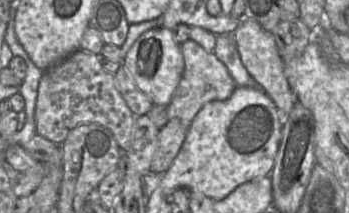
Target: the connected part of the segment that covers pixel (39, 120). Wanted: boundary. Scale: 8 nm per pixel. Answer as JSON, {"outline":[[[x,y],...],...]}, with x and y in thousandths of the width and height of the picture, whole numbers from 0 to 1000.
{"outline":[[[223,235],[158,310],[120,329],[97,535],[106,629],[175,681],[218,592],[275,577],[318,615],[350,709],[372,695],[390,545],[335,423],[327,347],[292,319],[287,258]]]}

